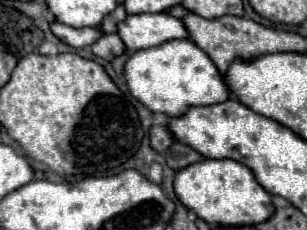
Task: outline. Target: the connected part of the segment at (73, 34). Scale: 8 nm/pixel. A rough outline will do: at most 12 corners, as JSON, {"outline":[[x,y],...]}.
{"outline":[[53,22],[51,30],[73,48],[93,46],[97,28],[71,28]]}

